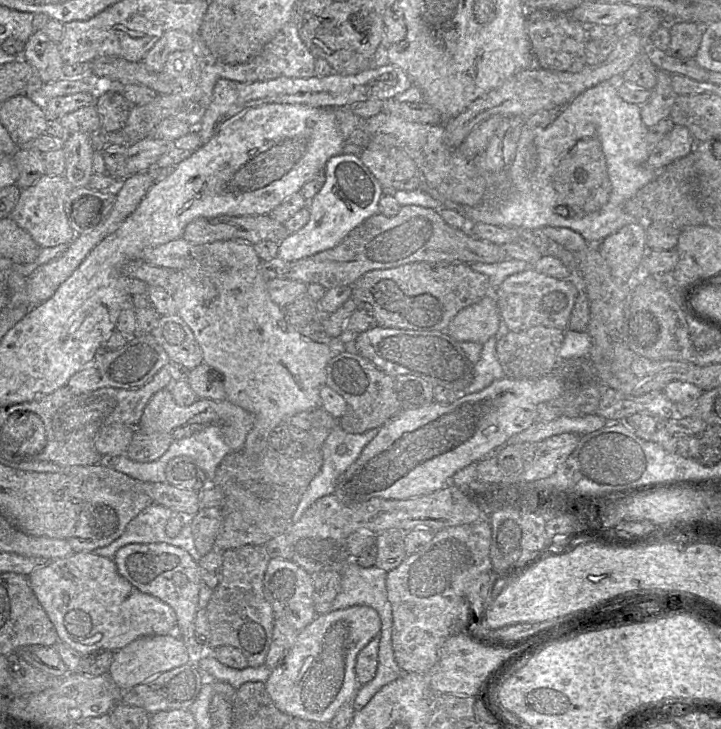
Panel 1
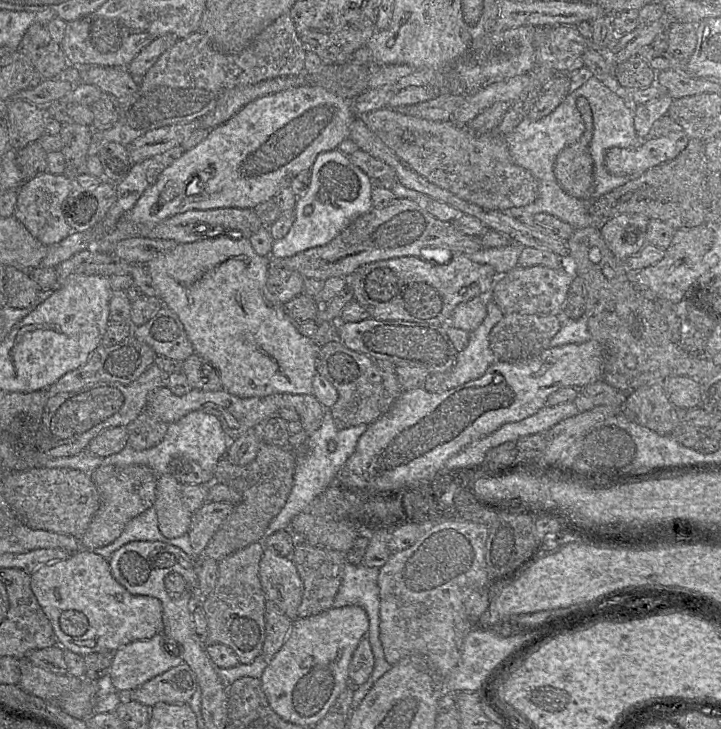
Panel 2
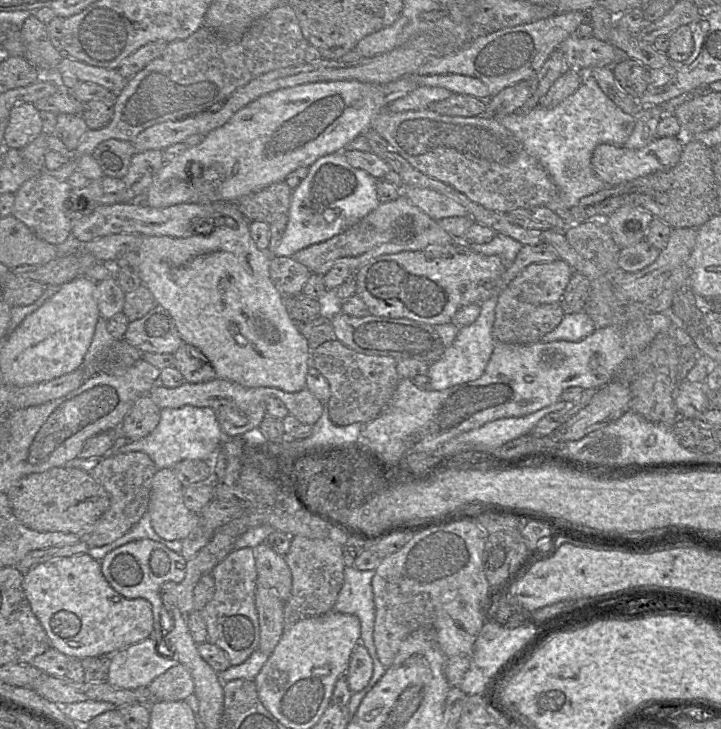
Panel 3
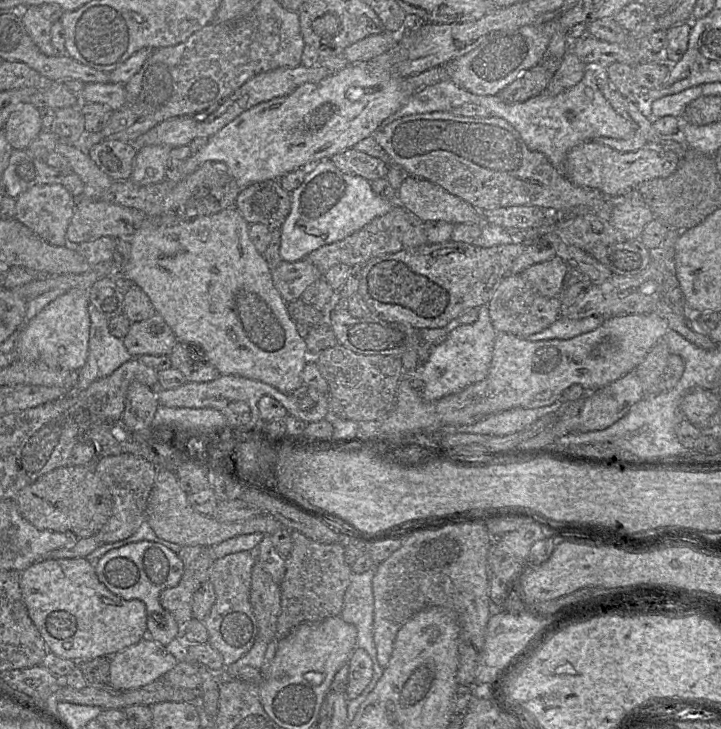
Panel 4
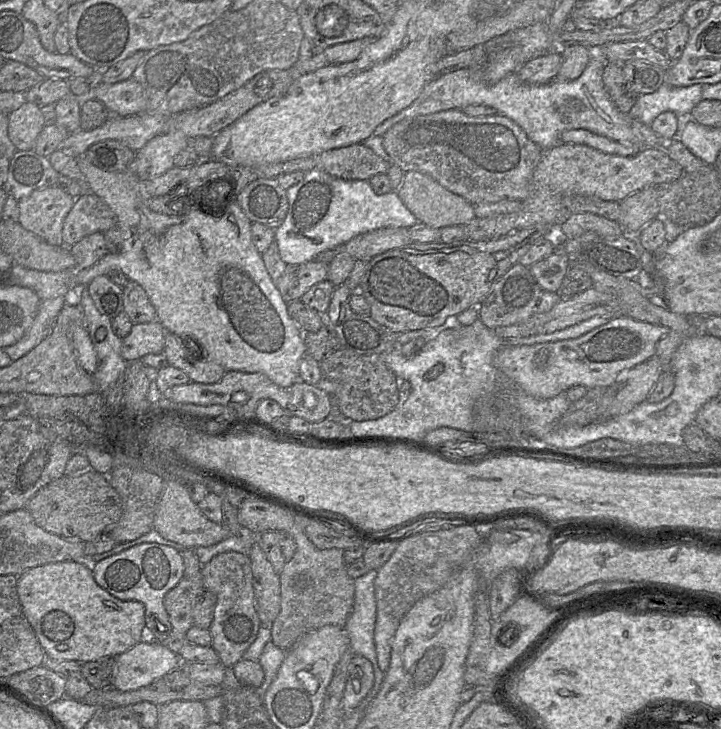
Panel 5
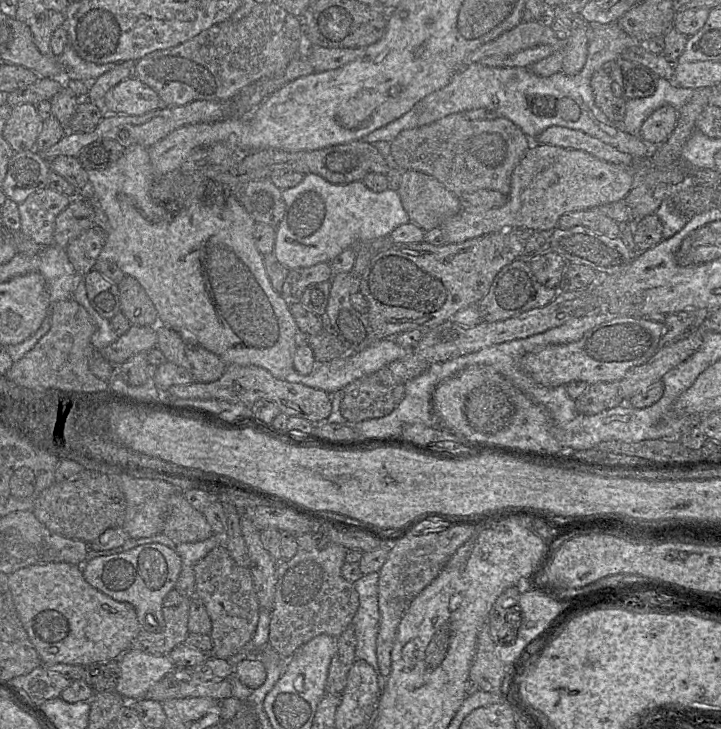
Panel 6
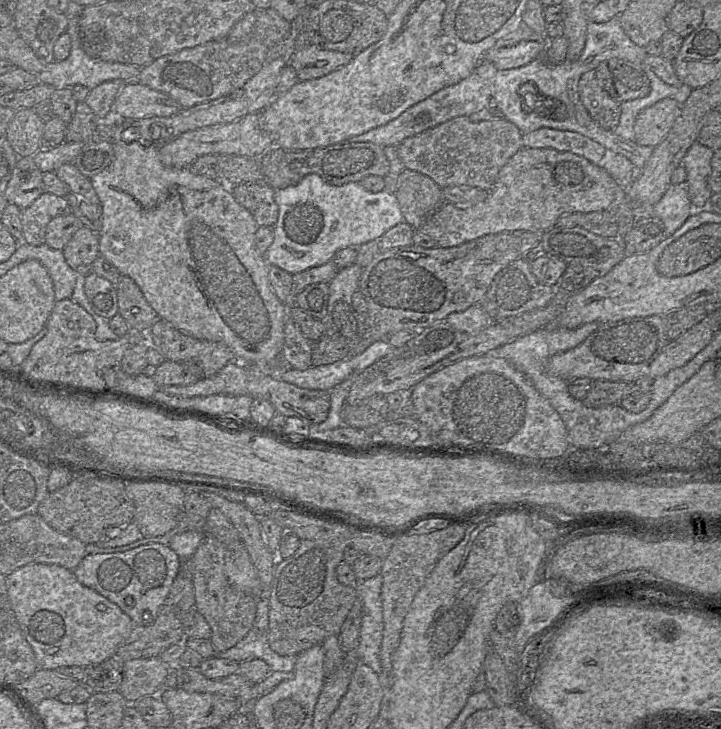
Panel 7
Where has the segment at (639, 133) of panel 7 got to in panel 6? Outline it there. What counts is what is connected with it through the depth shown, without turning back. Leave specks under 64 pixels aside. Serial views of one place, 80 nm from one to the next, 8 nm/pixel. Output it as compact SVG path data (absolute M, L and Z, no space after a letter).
M664 105L647 117L639 136L649 145L659 145L673 132L677 119L678 111L671 105Z

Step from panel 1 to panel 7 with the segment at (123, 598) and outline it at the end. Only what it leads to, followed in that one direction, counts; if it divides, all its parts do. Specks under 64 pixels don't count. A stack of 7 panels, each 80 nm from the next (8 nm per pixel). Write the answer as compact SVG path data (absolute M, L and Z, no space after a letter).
M31 563L6 575L7 593L21 630L33 649L37 668L54 670L61 666L91 667L115 657L134 624L119 606L81 584L74 571L57 564Z

